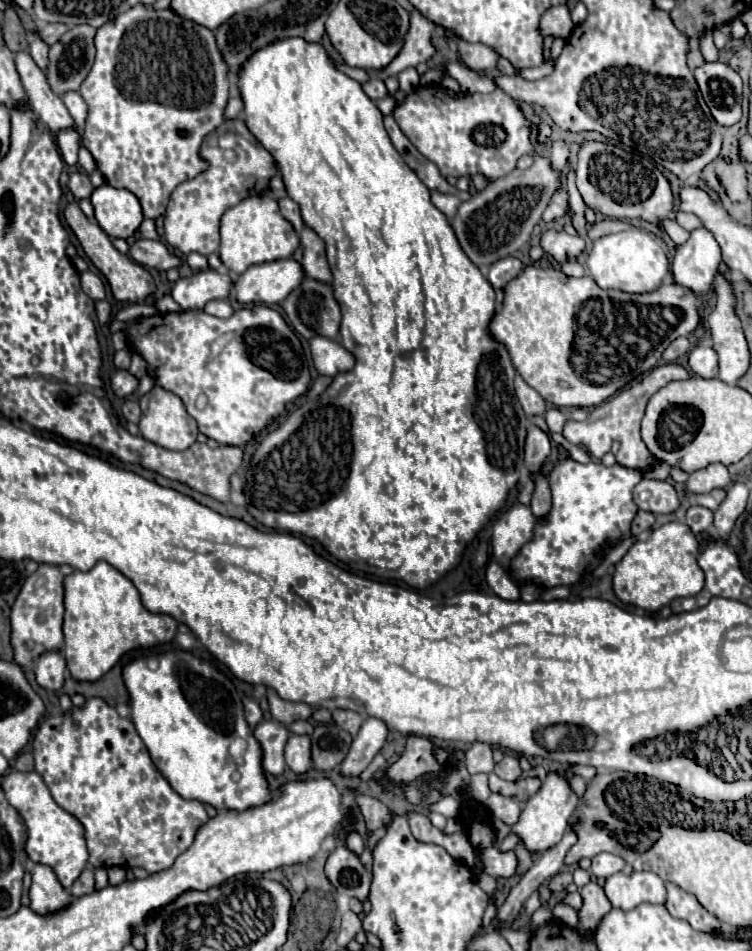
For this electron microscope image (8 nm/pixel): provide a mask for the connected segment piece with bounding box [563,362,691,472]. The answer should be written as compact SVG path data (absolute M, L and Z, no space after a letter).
M663 364L663 366L657 366L653 368L641 382L633 384L631 388L627 390L621 390L619 394L615 394L613 398L609 398L607 402L599 404L589 416L587 420L583 422L577 422L577 420L567 420L565 426L563 426L563 436L567 442L575 444L575 446L581 446L591 458L599 460L603 454L607 454L611 450L611 442L613 440L619 440L621 448L619 452L615 454L617 456L617 462L621 466L627 466L627 468L635 468L635 470L649 470L653 464L655 464L655 458L651 456L651 452L647 450L647 446L643 444L641 440L641 434L639 434L639 424L641 424L641 418L645 414L645 406L647 406L647 400L663 386L667 386L669 382L673 380L687 380L691 374L685 366L681 364Z

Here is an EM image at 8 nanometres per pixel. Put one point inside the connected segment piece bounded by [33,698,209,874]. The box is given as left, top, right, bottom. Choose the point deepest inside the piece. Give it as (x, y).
(96, 766)

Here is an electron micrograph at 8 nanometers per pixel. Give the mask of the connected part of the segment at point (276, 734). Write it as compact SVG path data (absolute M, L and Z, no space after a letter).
M263 720L259 722L259 726L255 726L253 730L255 738L261 742L263 746L263 768L269 774L283 774L285 770L285 744L289 738L289 730L287 726L273 722L273 720Z

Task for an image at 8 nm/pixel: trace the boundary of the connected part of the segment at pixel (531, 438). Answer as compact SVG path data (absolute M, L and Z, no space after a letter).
M529 426L527 440L525 440L525 464L527 464L529 472L539 474L541 466L545 464L549 454L551 454L549 436L541 428Z

